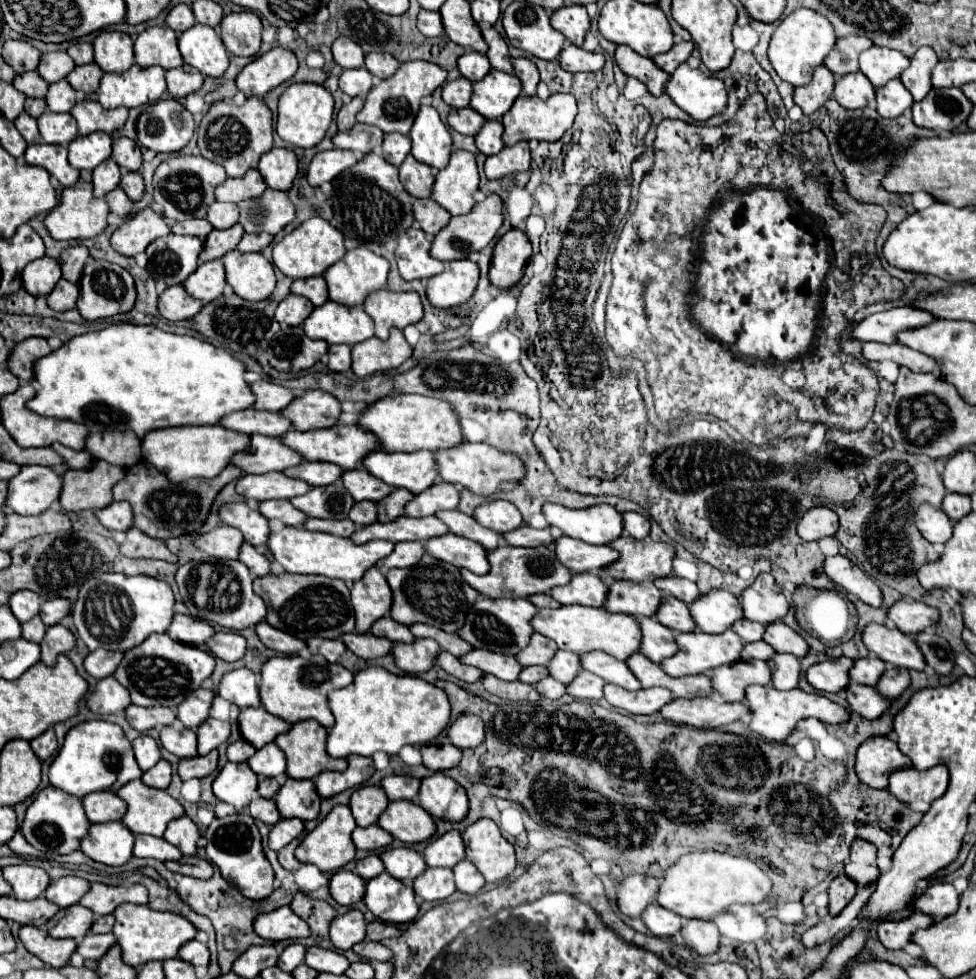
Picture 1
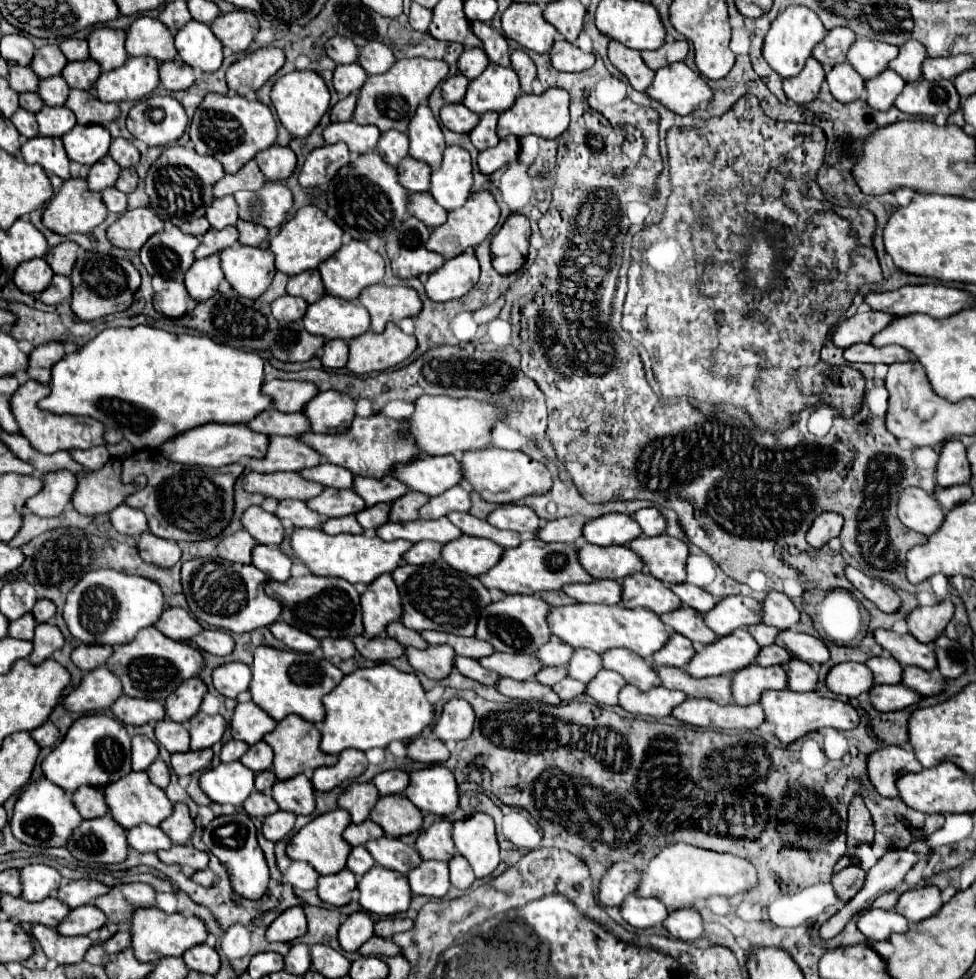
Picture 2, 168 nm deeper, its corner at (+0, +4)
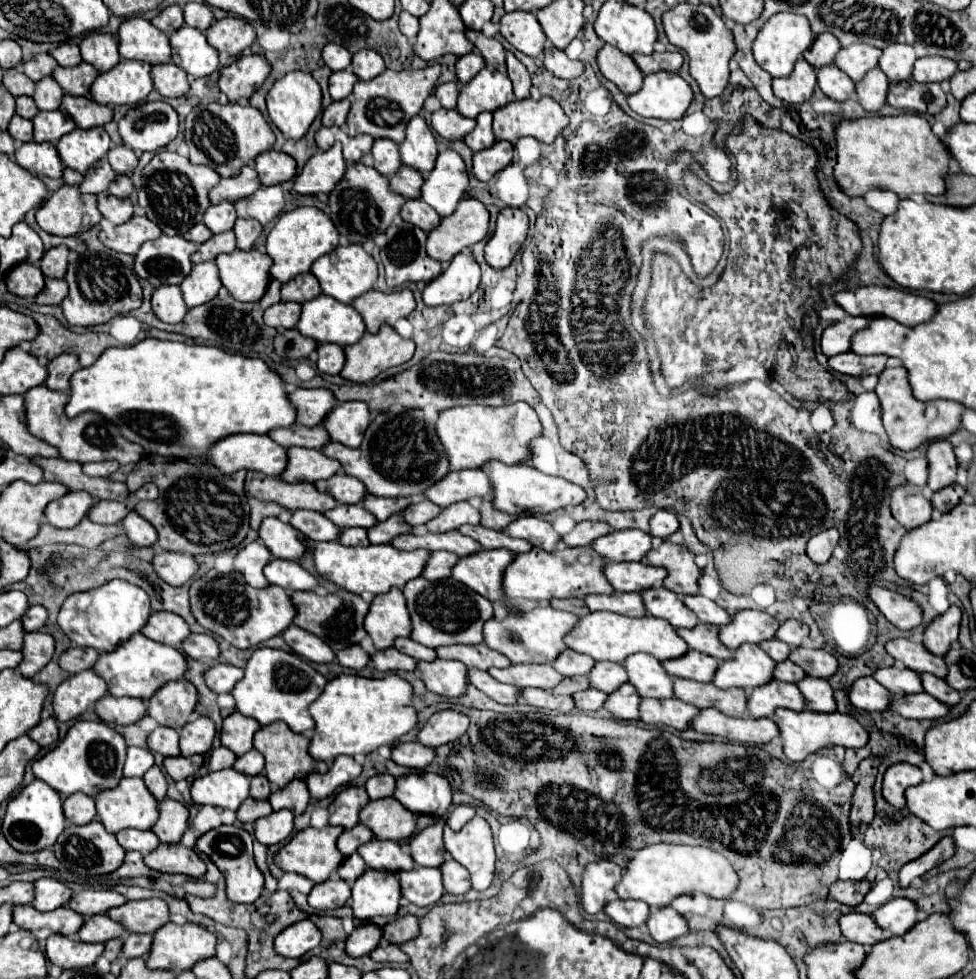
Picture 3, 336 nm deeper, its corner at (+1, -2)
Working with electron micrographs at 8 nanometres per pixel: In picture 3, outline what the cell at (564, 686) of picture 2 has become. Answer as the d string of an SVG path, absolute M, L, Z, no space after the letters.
M589 688L589 690L577 692L577 694L573 696L573 700L575 700L575 704L577 704L577 710L581 710L581 712L595 712L595 710L599 710L599 708L605 704L607 694L599 692L599 690L595 690L595 688Z

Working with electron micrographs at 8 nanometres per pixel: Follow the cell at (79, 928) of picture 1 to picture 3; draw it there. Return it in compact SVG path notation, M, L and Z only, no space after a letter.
M97 914L89 920L85 920L83 928L79 930L77 938L83 942L109 942L113 938L121 938L127 930L119 926L115 920L111 920L107 914Z

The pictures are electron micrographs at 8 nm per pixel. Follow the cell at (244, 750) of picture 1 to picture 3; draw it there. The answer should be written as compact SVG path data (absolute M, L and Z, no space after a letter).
M215 748L211 750L211 756L209 756L209 770L215 772L215 770L223 770L223 768L231 768L233 762L237 760L237 756L229 750L229 748Z

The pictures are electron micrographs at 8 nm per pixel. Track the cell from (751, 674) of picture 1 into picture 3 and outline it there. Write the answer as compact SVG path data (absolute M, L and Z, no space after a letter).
M771 680L769 684L751 690L749 712L753 718L769 718L777 708L789 708L795 712L805 710L803 694L795 684L783 684L779 680Z

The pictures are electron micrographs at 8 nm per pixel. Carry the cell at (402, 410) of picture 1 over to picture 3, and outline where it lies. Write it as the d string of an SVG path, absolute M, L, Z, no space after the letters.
M515 402L501 408L457 406L443 410L437 420L437 434L451 460L451 470L483 468L489 460L503 464L523 464L529 460L529 444L543 432L537 412L527 402Z

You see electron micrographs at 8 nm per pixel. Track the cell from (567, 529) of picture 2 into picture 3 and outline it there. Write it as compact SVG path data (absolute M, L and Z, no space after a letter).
M579 522L573 532L563 536L563 542L567 546L589 546L593 544L593 540L605 536L611 532L611 526L603 524L603 522Z

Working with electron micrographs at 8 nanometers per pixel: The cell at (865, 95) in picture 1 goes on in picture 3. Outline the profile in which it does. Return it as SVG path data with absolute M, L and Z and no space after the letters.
M829 64L817 70L817 84L825 96L837 102L851 98L855 92L855 82L845 72L841 72L835 64Z

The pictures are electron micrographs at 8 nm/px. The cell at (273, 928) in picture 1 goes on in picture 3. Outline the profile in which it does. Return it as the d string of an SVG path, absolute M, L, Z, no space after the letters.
M311 920L297 922L285 928L275 938L275 952L287 958L301 958L321 942L321 932Z

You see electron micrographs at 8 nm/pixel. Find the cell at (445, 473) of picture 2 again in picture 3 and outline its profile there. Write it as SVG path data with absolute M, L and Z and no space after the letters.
M463 470L449 472L443 480L425 490L425 498L441 508L447 508L461 500L471 500L473 496L489 496L493 492L489 476L483 470Z

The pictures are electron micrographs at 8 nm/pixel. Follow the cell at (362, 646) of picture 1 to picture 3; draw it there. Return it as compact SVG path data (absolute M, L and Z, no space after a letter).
M387 648L381 650L373 656L375 668L381 672L395 672L395 670L407 670L413 672L417 668L417 660L413 660L407 654L401 654L397 648Z

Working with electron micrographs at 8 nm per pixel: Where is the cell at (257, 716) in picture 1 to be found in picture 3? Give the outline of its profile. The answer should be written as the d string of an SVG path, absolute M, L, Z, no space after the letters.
M233 712L231 716L227 716L223 720L221 726L221 746L229 748L231 752L235 752L237 756L243 756L245 752L249 752L253 748L253 734L259 730L261 726L251 720L249 716L243 716L239 712Z

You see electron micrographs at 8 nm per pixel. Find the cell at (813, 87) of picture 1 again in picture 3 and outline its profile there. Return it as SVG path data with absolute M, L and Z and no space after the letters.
M797 60L791 76L773 80L773 92L779 100L787 104L801 104L811 98L815 84L817 84L815 68L805 60Z

